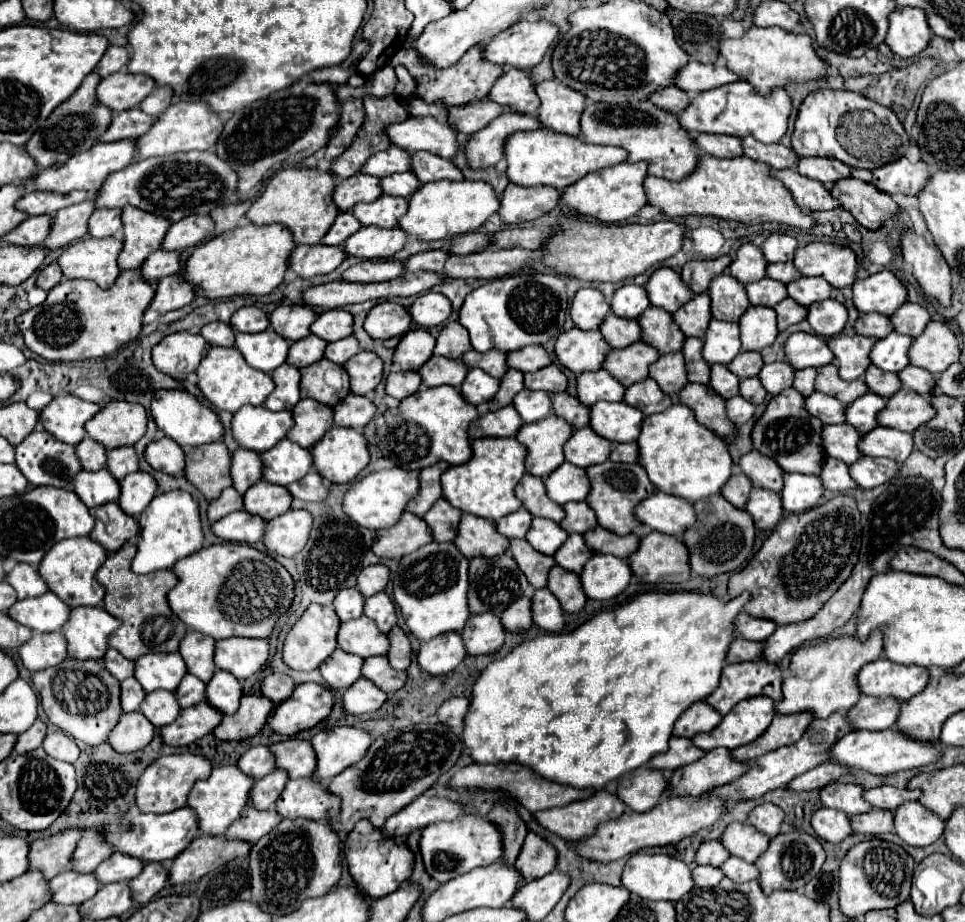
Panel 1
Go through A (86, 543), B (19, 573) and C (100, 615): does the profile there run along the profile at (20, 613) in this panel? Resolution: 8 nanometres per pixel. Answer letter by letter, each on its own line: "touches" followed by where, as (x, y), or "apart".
A: touches (56, 595)
B: touches (33, 596)
C: touches (67, 620)

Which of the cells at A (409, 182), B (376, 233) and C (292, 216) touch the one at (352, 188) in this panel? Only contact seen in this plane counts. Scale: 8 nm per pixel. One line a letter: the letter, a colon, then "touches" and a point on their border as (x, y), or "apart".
A: touches (379, 186)
B: apart
C: touches (333, 197)

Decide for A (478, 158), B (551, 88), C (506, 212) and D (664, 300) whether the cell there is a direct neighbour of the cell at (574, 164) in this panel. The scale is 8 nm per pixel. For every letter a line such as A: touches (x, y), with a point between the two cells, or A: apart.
A: touches (512, 134)
B: touches (561, 132)
C: touches (536, 185)
D: apart

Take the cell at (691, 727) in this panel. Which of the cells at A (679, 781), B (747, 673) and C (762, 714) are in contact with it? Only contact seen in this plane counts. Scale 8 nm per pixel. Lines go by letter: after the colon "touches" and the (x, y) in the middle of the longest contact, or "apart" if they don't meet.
A: apart
B: touches (713, 708)
C: touches (708, 730)

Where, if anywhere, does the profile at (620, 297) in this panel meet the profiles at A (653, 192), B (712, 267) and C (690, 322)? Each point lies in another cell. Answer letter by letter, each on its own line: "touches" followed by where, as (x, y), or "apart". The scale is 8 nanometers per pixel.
A: apart
B: apart
C: apart

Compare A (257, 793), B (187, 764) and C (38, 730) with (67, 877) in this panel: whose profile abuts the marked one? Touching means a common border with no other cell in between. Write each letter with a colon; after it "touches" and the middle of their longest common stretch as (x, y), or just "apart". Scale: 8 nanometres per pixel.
A: apart
B: apart
C: apart

